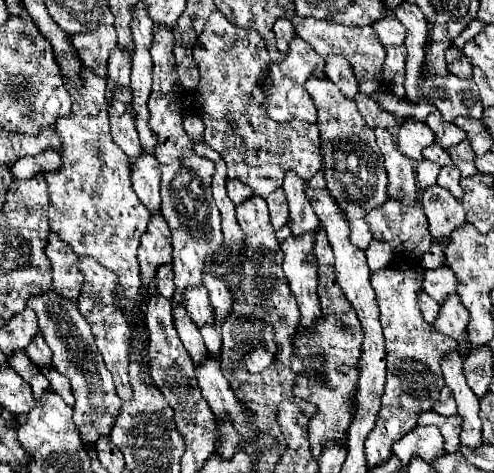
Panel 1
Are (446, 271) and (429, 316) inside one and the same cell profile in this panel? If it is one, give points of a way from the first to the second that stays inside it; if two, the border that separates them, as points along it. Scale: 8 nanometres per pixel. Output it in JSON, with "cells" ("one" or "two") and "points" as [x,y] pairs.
{"cells":"two","points":[[423,292],[427,292],[432,298],[434,298],[434,300],[436,300],[436,302],[438,302],[438,304],[441,305]]}

